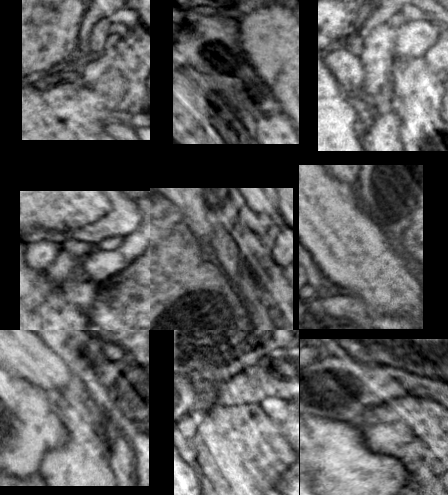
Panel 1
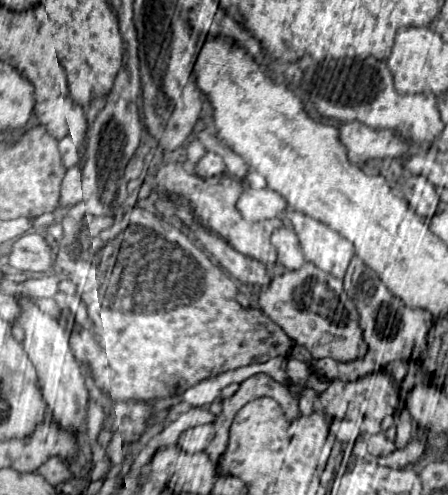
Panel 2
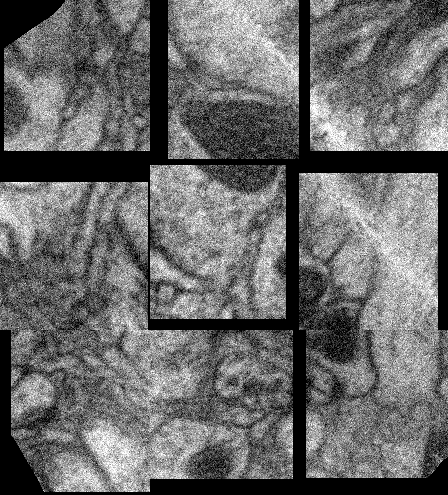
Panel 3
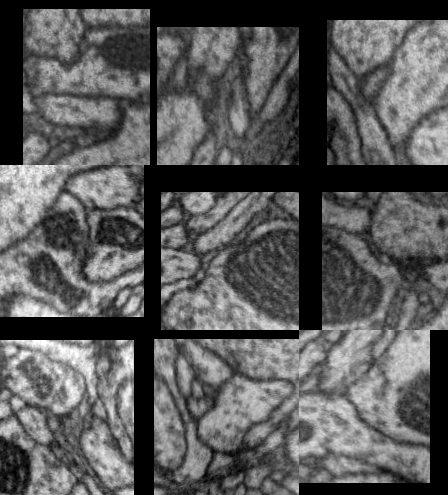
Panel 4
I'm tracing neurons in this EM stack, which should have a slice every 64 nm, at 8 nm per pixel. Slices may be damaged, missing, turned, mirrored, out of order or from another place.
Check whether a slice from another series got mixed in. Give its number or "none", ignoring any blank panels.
none

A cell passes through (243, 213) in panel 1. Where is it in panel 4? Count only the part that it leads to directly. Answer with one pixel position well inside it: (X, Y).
(172, 237)

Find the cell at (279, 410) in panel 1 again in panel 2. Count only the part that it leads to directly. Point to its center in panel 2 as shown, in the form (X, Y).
(67, 151)

